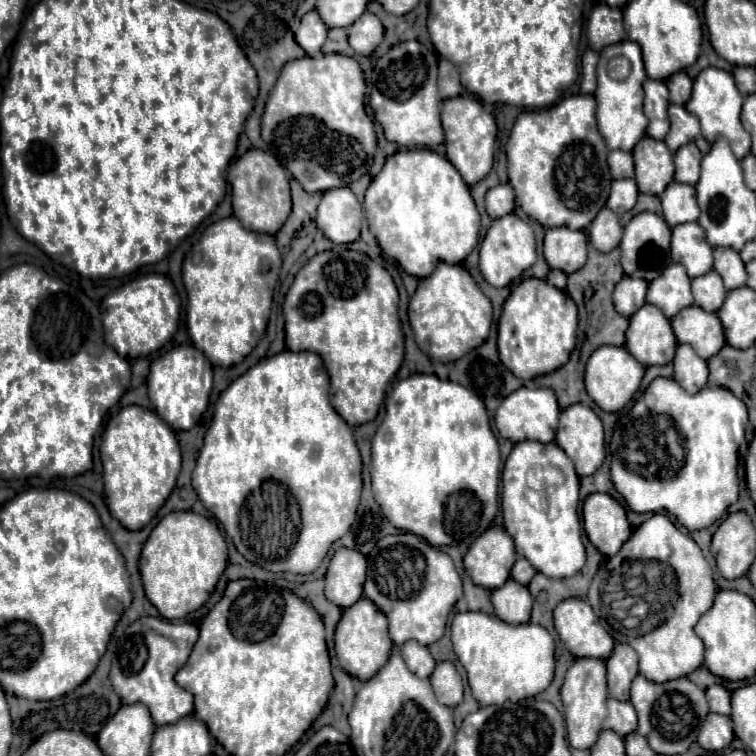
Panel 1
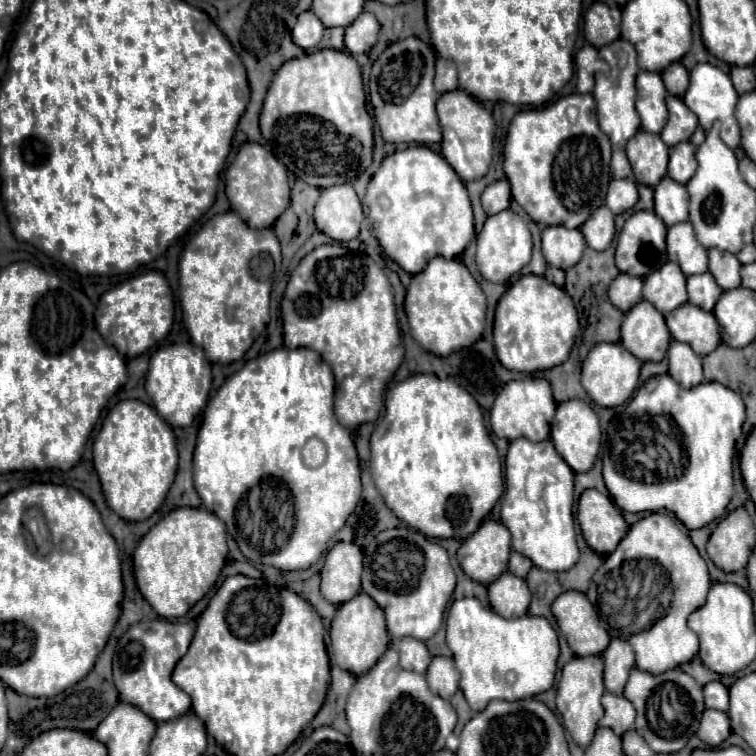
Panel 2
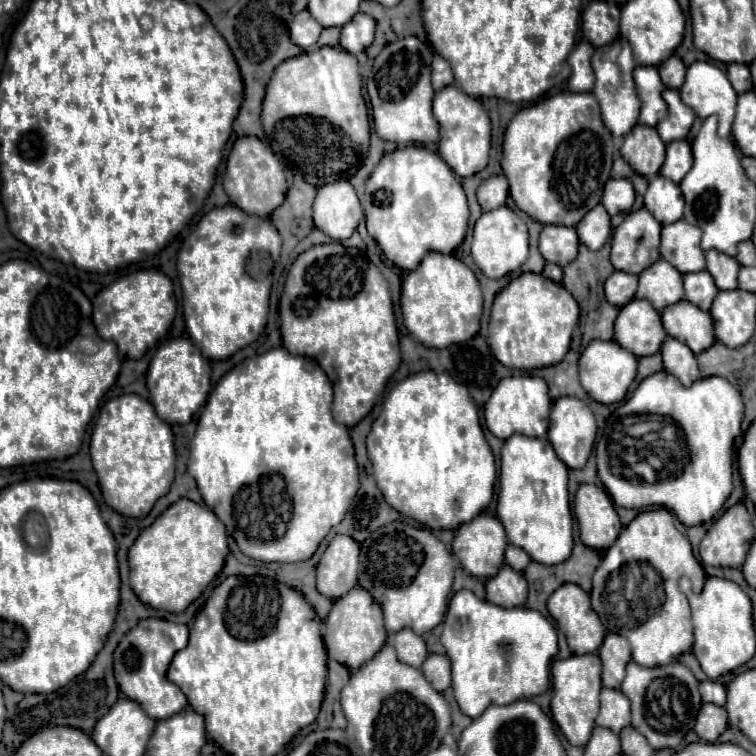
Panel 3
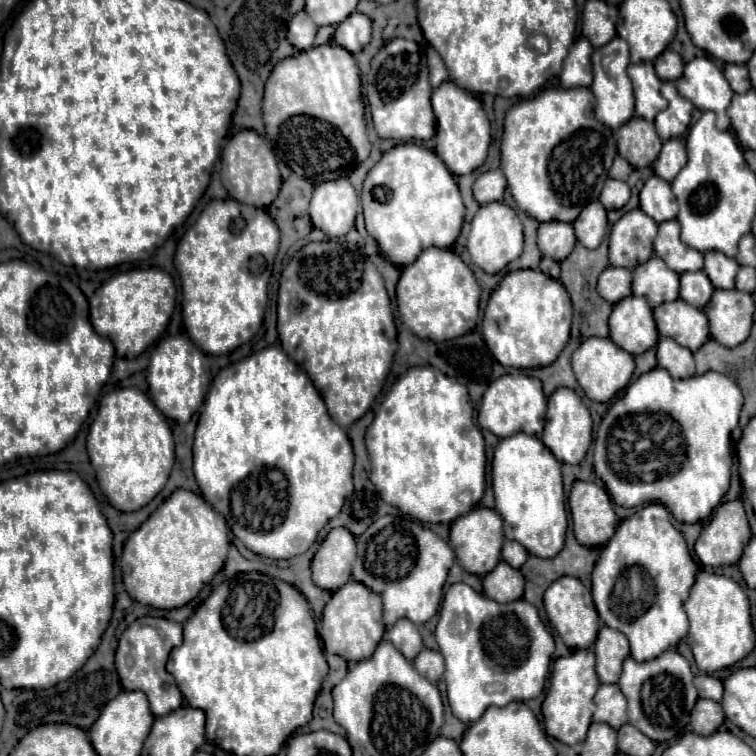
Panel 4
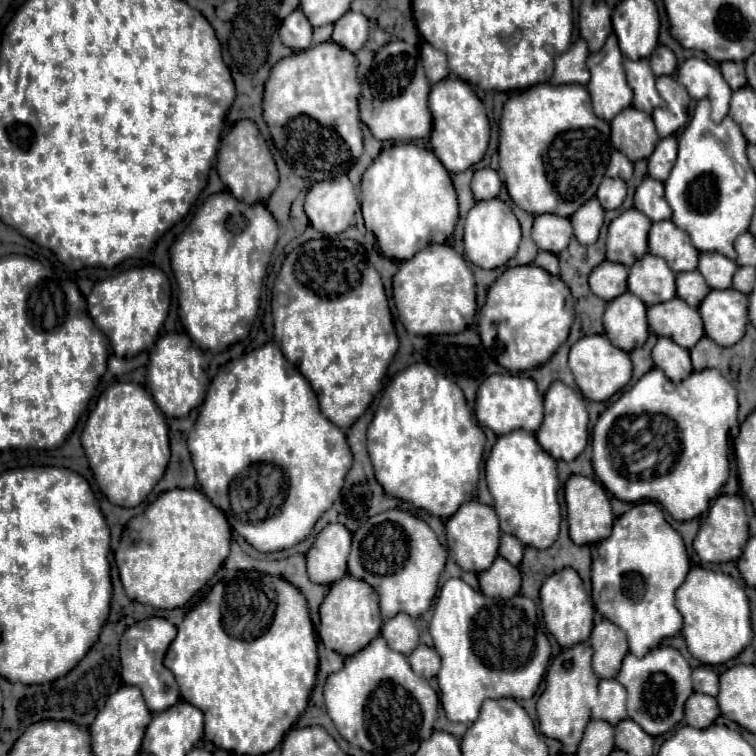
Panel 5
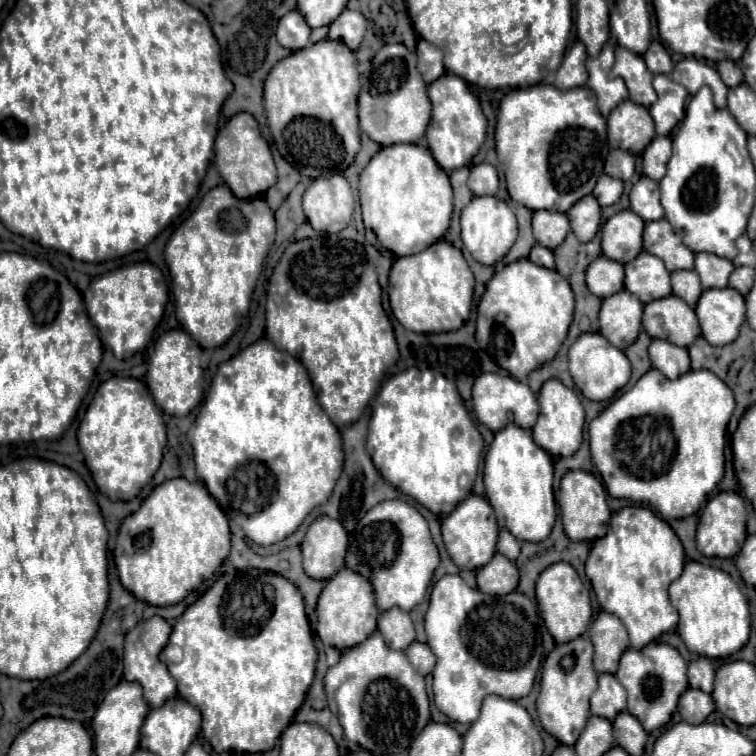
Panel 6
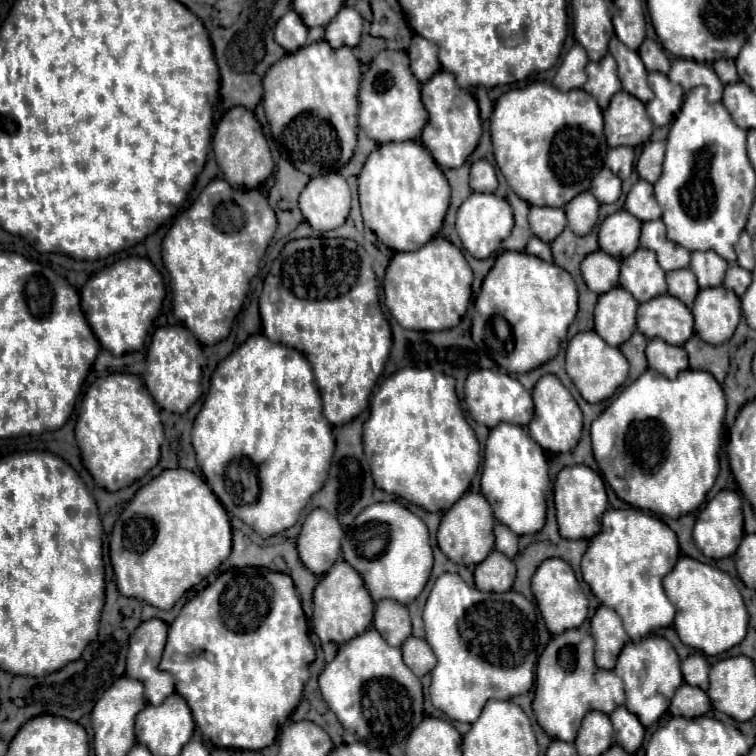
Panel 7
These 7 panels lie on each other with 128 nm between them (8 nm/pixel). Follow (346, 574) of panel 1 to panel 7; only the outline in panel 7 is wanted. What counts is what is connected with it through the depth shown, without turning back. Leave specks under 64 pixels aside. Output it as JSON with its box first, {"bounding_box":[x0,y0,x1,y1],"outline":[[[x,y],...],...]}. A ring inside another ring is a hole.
{"bounding_box":[298,510,342,574],"outline":[[[312,510],[298,536],[302,564],[314,574],[326,574],[340,560],[342,536],[342,526],[330,512]]]}

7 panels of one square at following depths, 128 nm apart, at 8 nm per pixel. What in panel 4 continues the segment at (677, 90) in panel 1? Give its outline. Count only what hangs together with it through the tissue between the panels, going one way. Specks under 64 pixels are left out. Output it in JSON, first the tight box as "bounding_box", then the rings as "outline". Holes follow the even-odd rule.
{"bounding_box":[654,48,684,82],"outline":[[[668,48],[668,52],[664,52],[664,56],[660,56],[660,60],[654,62],[654,68],[656,68],[656,74],[660,76],[660,80],[674,82],[682,76],[684,62],[682,62],[680,54],[676,54],[674,50]]]}

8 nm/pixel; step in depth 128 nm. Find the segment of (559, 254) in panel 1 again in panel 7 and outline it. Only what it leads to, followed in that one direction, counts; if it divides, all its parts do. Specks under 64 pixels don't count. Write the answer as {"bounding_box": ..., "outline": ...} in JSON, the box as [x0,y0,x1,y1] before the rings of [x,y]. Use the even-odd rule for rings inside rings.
{"bounding_box":[528,208,566,244],"outline":[[[530,208],[528,222],[534,236],[550,244],[564,230],[566,216],[562,208]]]}

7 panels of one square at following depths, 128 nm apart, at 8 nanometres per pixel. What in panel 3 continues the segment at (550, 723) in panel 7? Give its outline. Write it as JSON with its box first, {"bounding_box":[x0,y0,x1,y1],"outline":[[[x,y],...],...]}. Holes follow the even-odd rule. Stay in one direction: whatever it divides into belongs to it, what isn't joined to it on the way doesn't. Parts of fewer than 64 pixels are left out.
{"bounding_box":[552,654,602,746],"outline":[[[584,654],[584,656],[570,656],[566,660],[556,660],[552,664],[552,676],[554,676],[554,694],[552,694],[552,716],[562,734],[568,738],[572,746],[586,746],[594,728],[594,720],[600,710],[598,694],[602,690],[600,682],[600,658],[596,654]]]}

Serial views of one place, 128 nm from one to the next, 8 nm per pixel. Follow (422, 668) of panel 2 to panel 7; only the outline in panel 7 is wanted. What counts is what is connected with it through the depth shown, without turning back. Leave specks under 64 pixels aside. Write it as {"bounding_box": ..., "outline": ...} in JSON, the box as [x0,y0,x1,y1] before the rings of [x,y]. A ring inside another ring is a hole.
{"bounding_box":[374,600,412,646],"outline":[[[382,600],[376,604],[374,628],[384,636],[390,646],[402,646],[412,632],[408,608],[396,604],[394,600]]]}

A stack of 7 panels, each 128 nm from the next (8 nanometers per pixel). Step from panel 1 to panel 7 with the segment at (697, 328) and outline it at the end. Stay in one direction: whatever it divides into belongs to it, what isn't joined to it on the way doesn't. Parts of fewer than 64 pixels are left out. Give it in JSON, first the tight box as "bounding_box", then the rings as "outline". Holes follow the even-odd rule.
{"bounding_box":[638,296,694,346],"outline":[[[656,296],[640,304],[638,330],[646,338],[662,338],[668,344],[684,346],[694,334],[694,318],[686,304],[674,296]]]}

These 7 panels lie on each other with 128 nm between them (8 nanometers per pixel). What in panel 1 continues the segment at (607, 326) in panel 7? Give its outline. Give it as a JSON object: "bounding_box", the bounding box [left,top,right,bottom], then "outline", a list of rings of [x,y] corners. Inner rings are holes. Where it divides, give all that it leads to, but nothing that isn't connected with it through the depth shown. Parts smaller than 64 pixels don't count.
{"bounding_box":[626,304,676,366],"outline":[[[644,304],[638,312],[630,316],[630,328],[626,332],[626,350],[642,364],[642,366],[664,366],[670,364],[676,354],[676,336],[668,318],[652,304]]]}

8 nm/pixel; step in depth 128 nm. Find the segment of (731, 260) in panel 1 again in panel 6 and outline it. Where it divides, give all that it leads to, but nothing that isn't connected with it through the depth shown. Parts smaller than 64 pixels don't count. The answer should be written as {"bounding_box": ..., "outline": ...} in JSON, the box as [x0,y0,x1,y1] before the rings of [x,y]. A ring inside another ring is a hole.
{"bounding_box":[694,252,734,290],"outline":[[[698,252],[694,270],[700,274],[704,290],[708,290],[708,288],[726,288],[728,278],[734,270],[734,264],[726,258],[720,258],[720,256],[710,254],[710,252]]]}

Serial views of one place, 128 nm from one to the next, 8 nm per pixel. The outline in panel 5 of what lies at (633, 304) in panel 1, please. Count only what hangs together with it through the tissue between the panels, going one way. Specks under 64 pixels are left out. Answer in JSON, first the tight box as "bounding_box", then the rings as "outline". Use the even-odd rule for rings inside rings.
{"bounding_box":[590,260,628,302],"outline":[[[606,260],[604,264],[600,264],[600,268],[592,272],[590,288],[596,296],[610,302],[628,290],[626,280],[628,280],[628,268],[624,264],[612,264]]]}

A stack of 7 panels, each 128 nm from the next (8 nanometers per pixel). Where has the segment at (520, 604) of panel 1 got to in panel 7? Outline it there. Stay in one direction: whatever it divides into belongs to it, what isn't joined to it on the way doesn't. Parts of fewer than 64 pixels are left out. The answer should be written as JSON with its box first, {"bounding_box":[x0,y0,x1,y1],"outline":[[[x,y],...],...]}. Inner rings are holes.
{"bounding_box":[474,550,516,592],"outline":[[[492,550],[488,554],[488,560],[476,566],[474,578],[476,588],[482,592],[508,592],[516,578],[516,566],[508,556]]]}

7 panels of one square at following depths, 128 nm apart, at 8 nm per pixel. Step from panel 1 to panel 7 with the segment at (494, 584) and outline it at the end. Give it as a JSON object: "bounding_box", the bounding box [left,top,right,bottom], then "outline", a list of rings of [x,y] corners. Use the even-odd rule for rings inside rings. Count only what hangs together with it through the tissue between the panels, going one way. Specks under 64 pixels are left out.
{"bounding_box":[438,492,494,566],"outline":[[[466,492],[442,518],[438,528],[438,546],[440,550],[456,564],[476,566],[486,560],[494,548],[494,514],[482,494]]]}

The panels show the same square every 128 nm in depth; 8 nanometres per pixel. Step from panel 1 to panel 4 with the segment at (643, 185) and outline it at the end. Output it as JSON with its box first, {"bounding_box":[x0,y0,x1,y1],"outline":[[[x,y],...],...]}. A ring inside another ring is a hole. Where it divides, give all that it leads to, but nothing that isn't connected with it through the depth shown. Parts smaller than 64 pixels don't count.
{"bounding_box":[616,118,662,168],"outline":[[[632,118],[624,128],[616,132],[618,136],[618,154],[628,160],[634,168],[652,166],[660,154],[662,140],[656,134],[654,122]]]}

